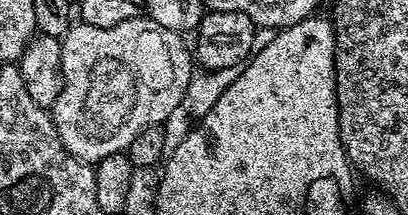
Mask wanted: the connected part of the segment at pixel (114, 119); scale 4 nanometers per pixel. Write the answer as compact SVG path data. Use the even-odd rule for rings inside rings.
M135 18L133 20L125 20L116 26L108 26L101 28L100 26L88 26L87 24L78 22L71 27L65 36L61 37L62 41L62 89L60 90L60 98L56 98L52 109L52 119L60 142L64 142L64 146L77 160L83 160L84 163L91 166L98 163L99 160L108 158L108 154L116 154L117 152L125 152L127 146L132 142L132 138L136 138L136 134L140 134L140 130L144 130L153 124L163 125L168 114L181 105L184 98L184 92L188 87L190 75L192 73L192 52L186 49L186 44L181 35L172 30L168 30L164 26L160 26L154 20L149 18Z

